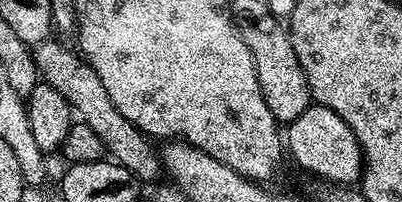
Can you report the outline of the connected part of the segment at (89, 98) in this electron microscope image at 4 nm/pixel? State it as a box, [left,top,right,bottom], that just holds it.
[32,41,164,184]

